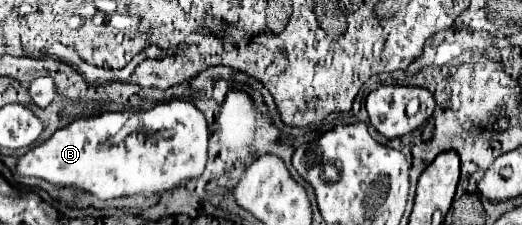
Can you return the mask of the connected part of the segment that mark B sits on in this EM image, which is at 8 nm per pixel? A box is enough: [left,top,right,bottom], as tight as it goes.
[16,101,208,199]

